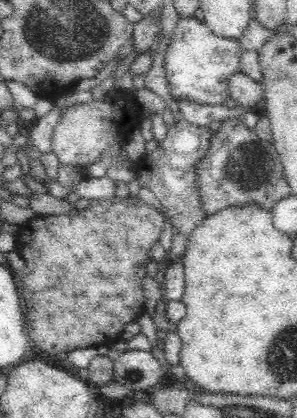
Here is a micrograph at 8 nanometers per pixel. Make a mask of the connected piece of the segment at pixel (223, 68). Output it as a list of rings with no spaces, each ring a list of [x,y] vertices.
[[[194,17],[180,18],[168,39],[164,57],[166,79],[175,99],[188,100],[202,105],[218,105],[229,96],[228,79],[239,71],[242,55],[237,39],[218,37],[203,22]]]

